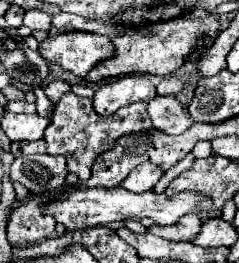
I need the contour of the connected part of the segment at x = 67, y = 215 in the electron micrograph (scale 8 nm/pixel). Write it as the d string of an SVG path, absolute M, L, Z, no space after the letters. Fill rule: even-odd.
M119 186L115 188L73 188L71 192L65 192L63 196L57 196L53 204L45 208L59 224L63 224L69 232L73 230L85 230L93 226L107 226L111 222L121 222L127 218L153 218L155 224L167 226L175 224L181 216L187 214L201 214L201 212L213 212L217 208L209 196L203 196L201 192L177 192L177 196L167 196L165 192L141 192L133 194L129 190L123 190Z

